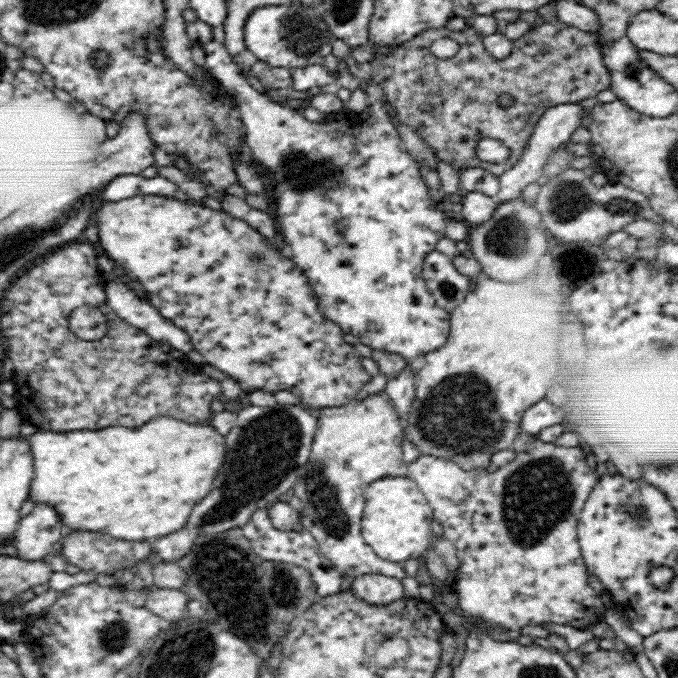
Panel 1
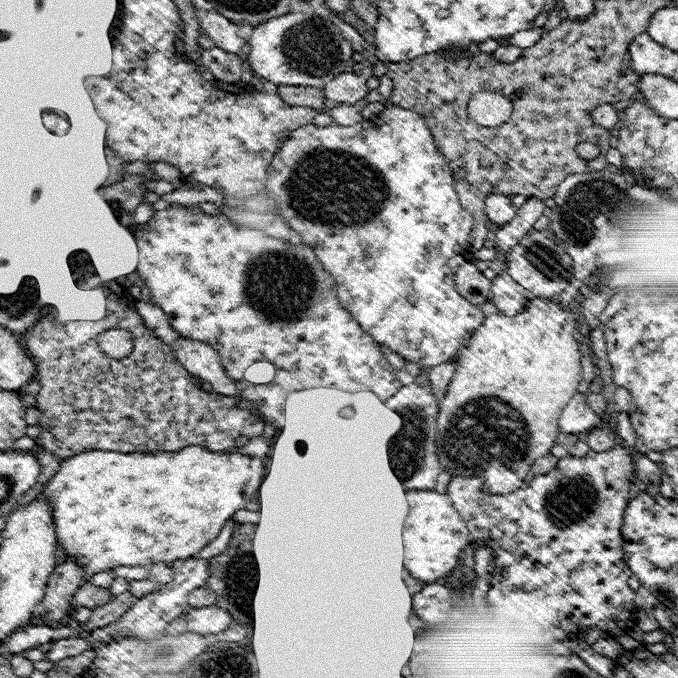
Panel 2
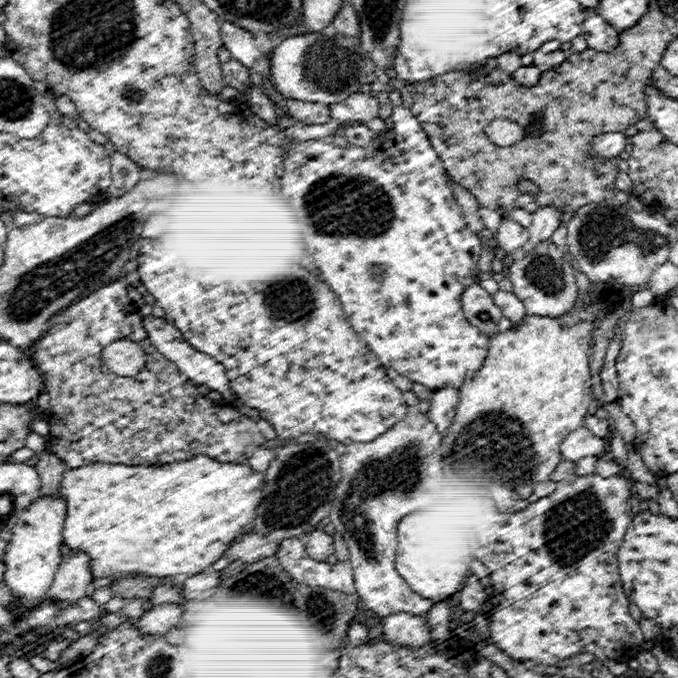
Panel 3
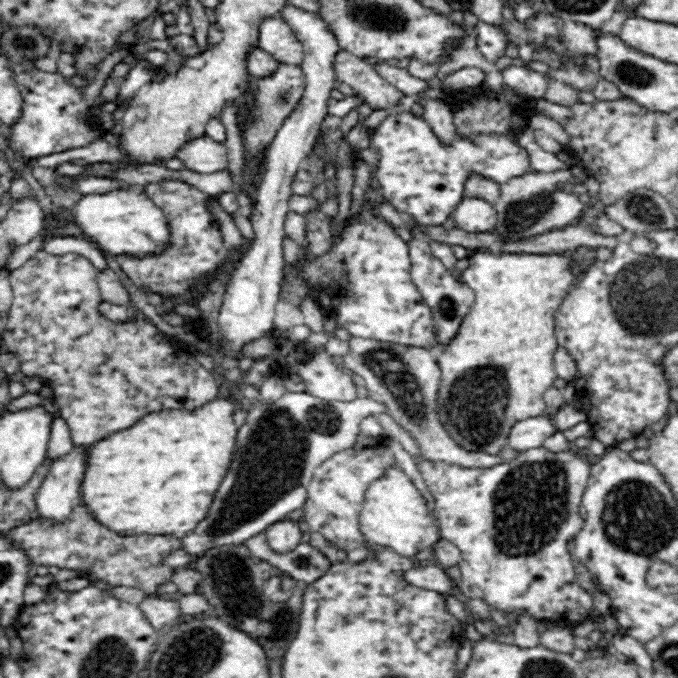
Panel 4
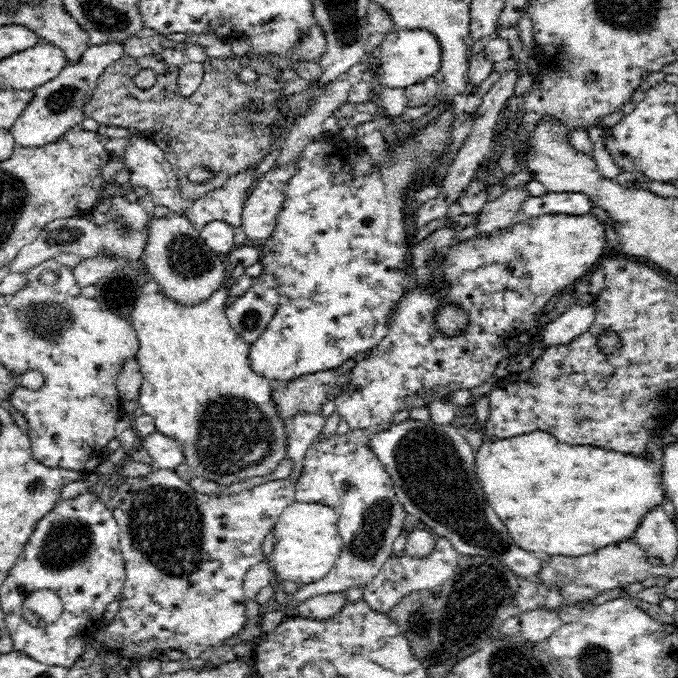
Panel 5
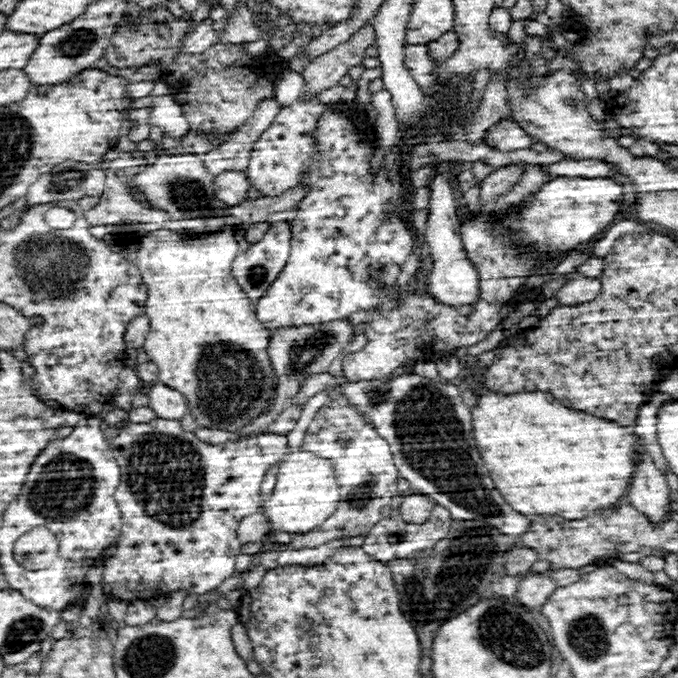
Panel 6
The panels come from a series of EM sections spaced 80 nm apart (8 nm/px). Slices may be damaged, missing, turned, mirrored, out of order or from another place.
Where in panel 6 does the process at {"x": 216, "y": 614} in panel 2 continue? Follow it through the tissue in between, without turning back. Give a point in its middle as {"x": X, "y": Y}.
{"x": 532, "y": 591}

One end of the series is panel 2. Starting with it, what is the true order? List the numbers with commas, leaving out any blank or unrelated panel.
2, 3, 1, 5, 6, 4

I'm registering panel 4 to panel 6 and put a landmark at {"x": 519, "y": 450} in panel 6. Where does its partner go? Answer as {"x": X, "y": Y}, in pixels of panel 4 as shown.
{"x": 181, "y": 469}

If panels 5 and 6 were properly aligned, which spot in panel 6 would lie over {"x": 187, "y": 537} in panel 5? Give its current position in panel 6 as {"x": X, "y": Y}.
{"x": 185, "y": 484}

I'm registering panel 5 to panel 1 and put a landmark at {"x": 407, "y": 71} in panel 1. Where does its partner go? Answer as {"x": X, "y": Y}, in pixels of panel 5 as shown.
{"x": 284, "y": 95}

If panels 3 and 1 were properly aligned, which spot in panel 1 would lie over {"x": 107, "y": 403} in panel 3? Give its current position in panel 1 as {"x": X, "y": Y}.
{"x": 70, "y": 366}

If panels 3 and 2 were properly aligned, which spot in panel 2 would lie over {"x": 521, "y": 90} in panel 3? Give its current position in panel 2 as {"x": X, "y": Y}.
{"x": 507, "y": 69}

